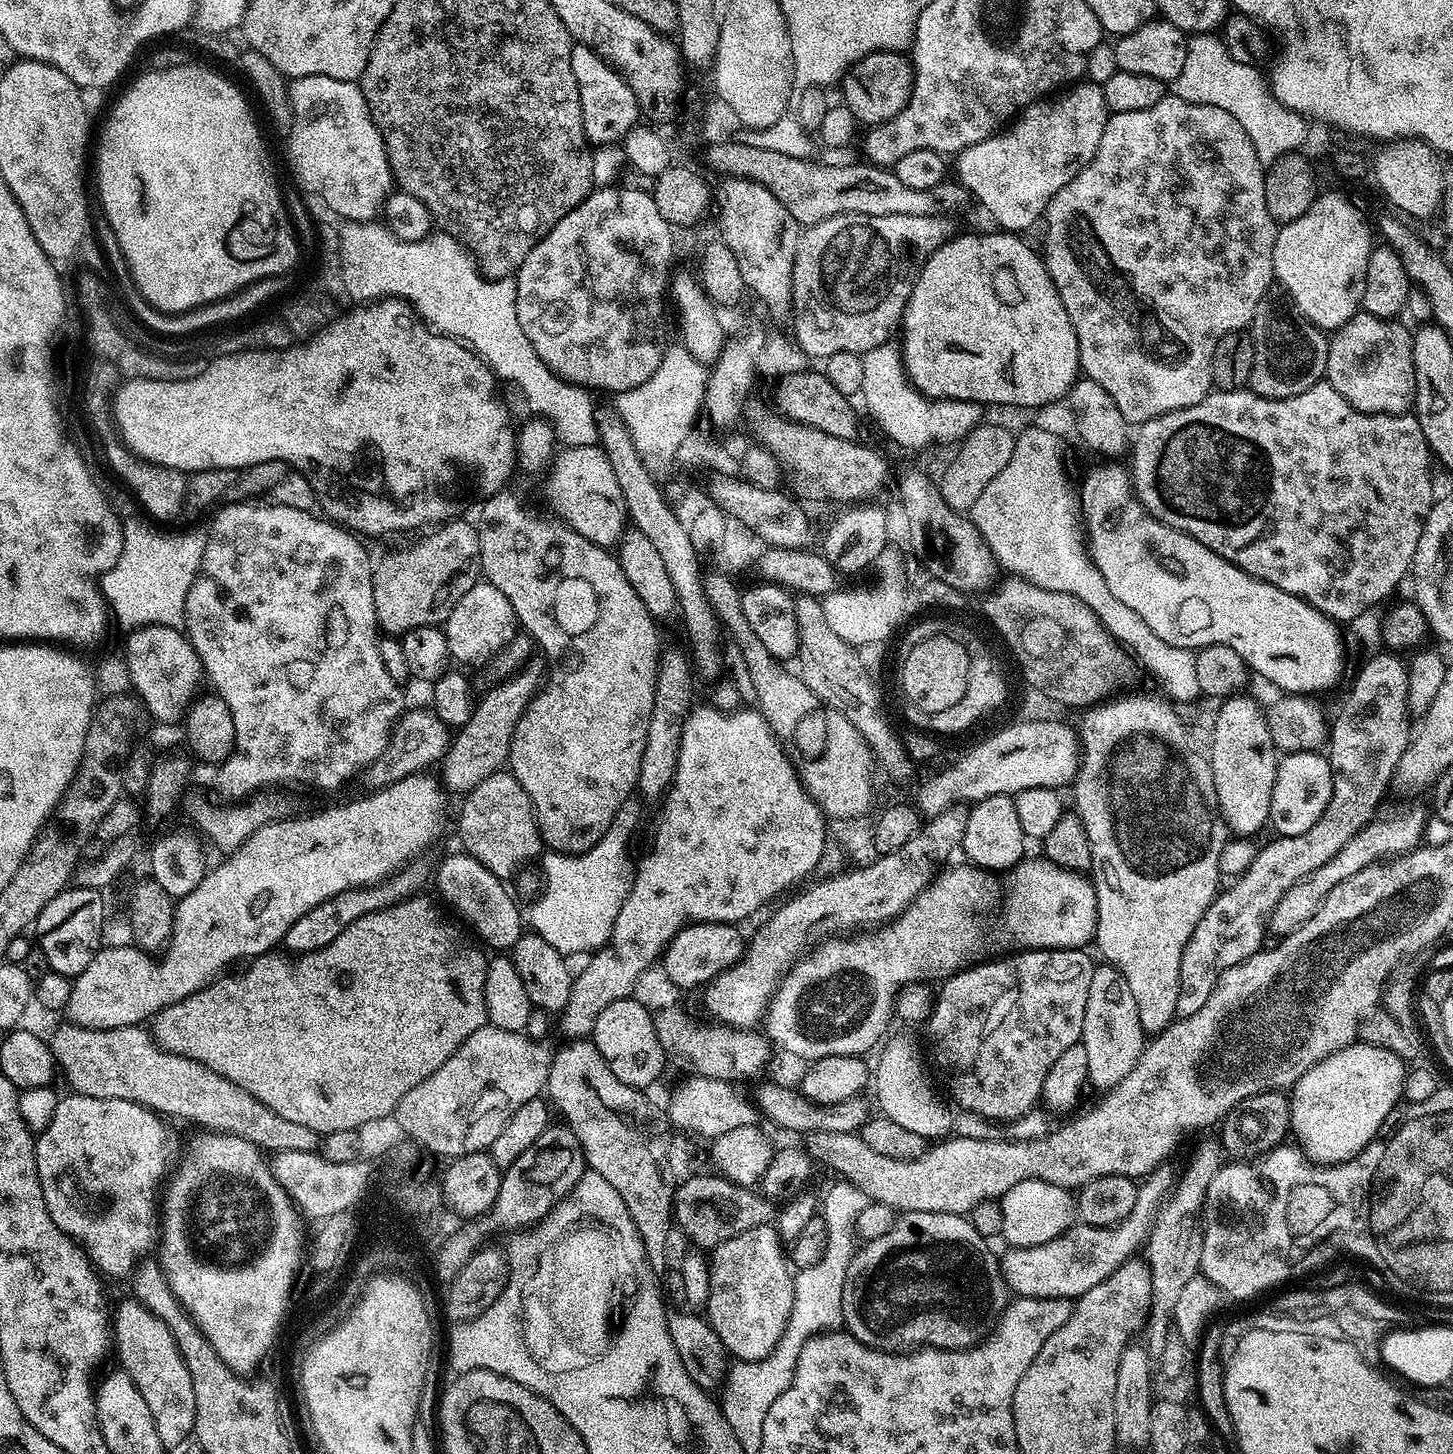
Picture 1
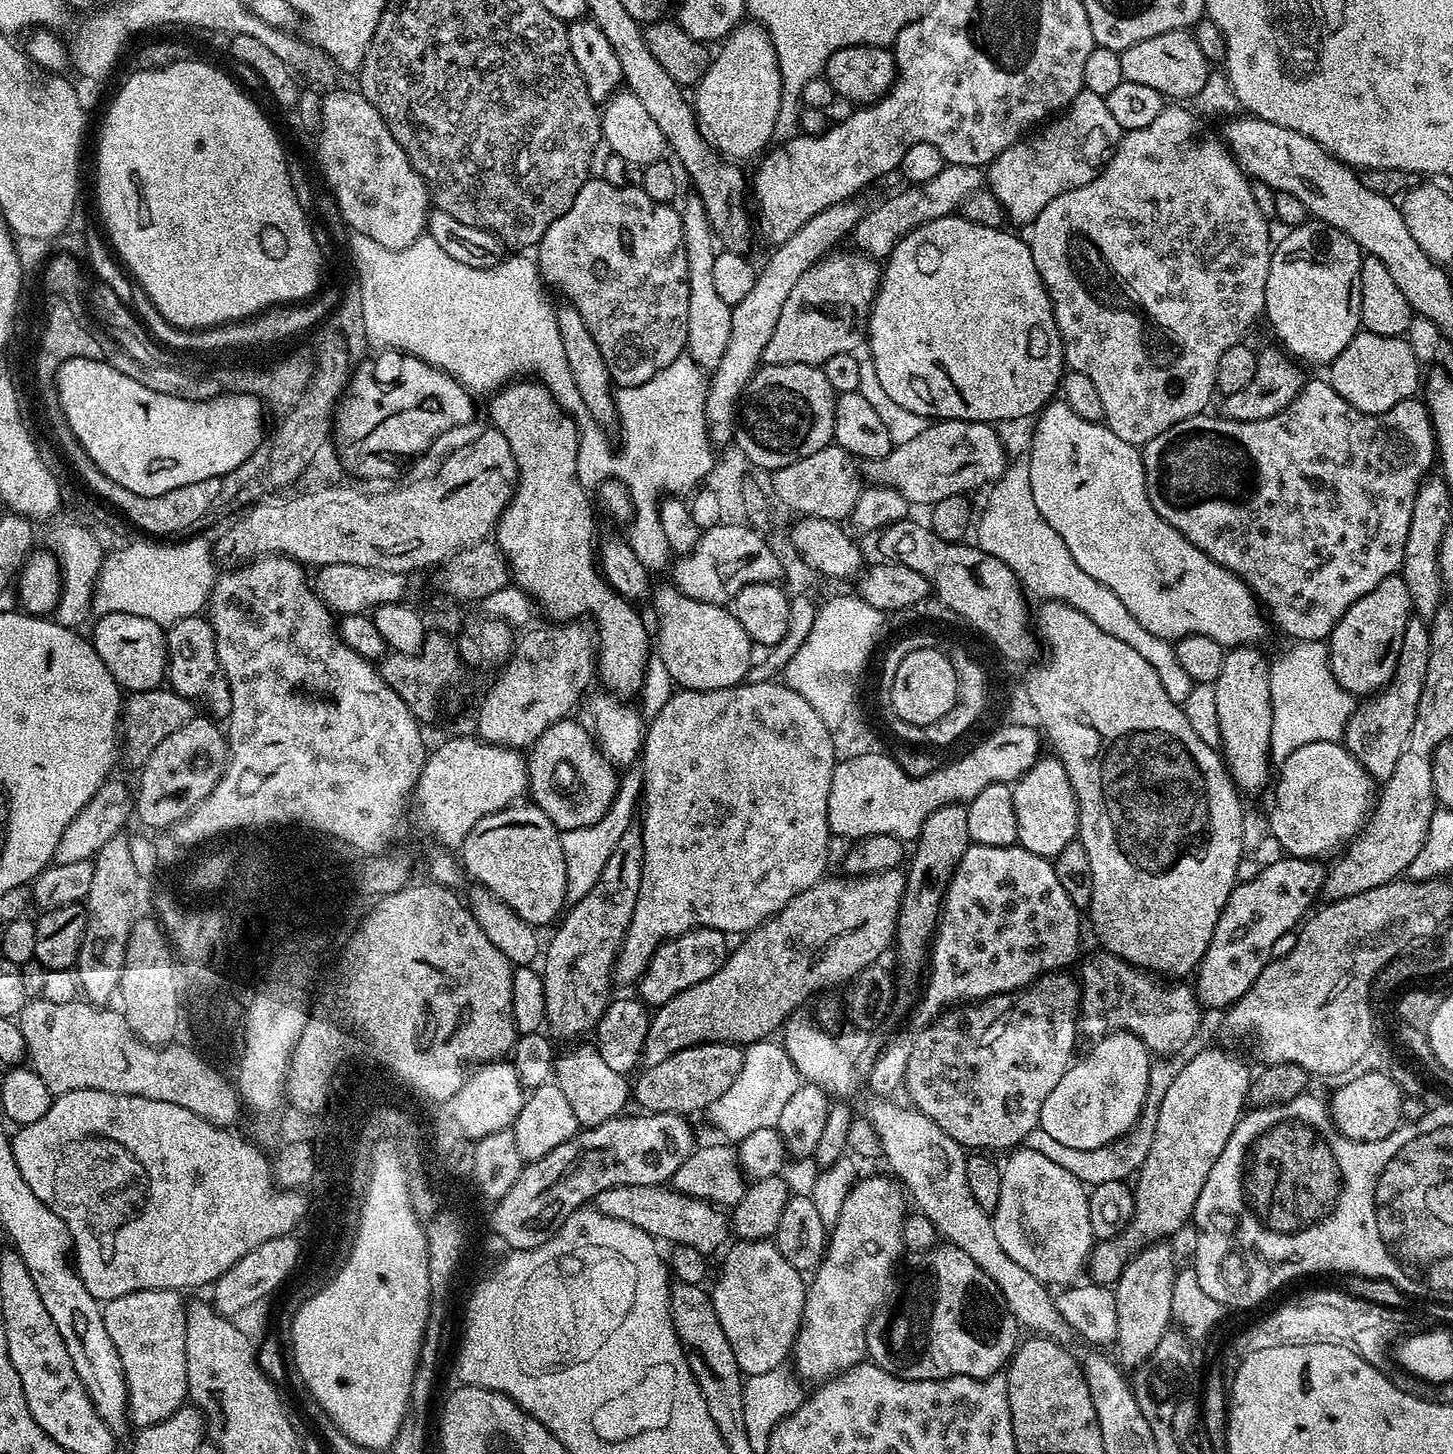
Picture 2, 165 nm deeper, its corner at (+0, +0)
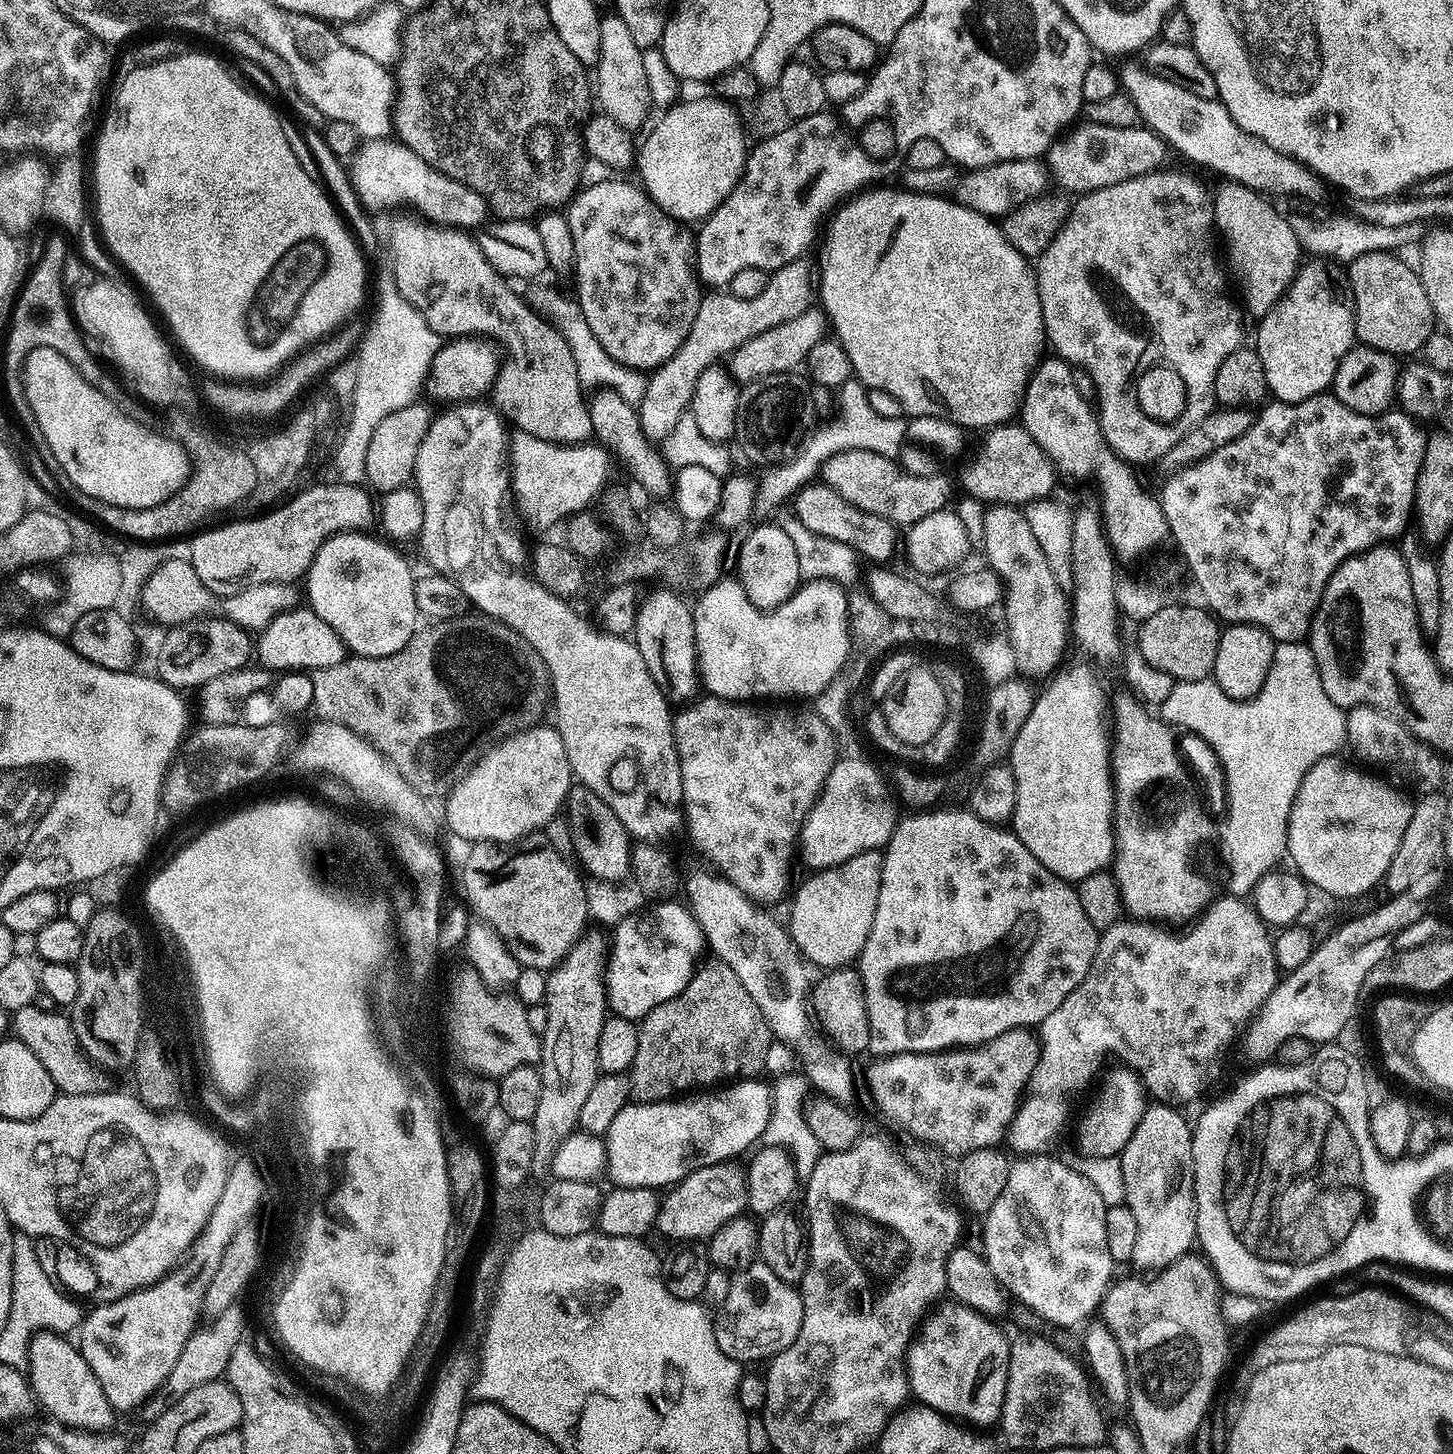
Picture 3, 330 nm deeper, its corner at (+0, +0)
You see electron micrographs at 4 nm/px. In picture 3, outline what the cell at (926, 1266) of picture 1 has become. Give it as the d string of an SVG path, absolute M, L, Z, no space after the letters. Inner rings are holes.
M940 1302L929 1311L918 1325L906 1353L906 1371L911 1395L926 1408L933 1408L943 1416L957 1418L974 1426L995 1425L1002 1414L1006 1378L1008 1377L1009 1337L1004 1337L1002 1329L991 1316L984 1316L966 1304Z

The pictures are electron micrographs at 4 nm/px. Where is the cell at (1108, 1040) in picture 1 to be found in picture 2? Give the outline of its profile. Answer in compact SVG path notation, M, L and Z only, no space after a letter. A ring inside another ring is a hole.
M1110 1032L1095 1041L1088 1056L1077 1059L1068 1065L1066 1074L1062 1074L1058 1086L1046 1094L1046 1102L1042 1102L1039 1127L1050 1134L1062 1146L1071 1146L1074 1150L1098 1150L1107 1144L1113 1144L1120 1136L1124 1136L1135 1125L1140 1116L1142 1106L1149 1103L1148 1075L1152 1068L1148 1065L1150 1053L1148 1047L1134 1034L1129 1032Z

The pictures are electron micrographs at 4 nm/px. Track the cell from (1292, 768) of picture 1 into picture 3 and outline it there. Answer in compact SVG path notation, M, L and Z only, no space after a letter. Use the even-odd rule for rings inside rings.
M1327 756L1306 770L1288 818L1287 859L1296 863L1295 871L1307 883L1320 886L1331 898L1362 896L1385 879L1413 808L1401 789L1340 759Z

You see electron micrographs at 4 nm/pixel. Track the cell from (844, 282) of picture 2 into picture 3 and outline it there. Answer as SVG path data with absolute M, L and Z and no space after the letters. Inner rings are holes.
M819 307L807 308L802 314L798 314L798 318L790 318L790 322L782 322L782 326L774 326L774 330L766 330L750 338L750 342L735 348L730 354L732 362L728 364L732 379L745 385L758 378L799 369L799 364L801 367L807 361L810 350L814 350L814 346L825 339L829 328L829 321Z

